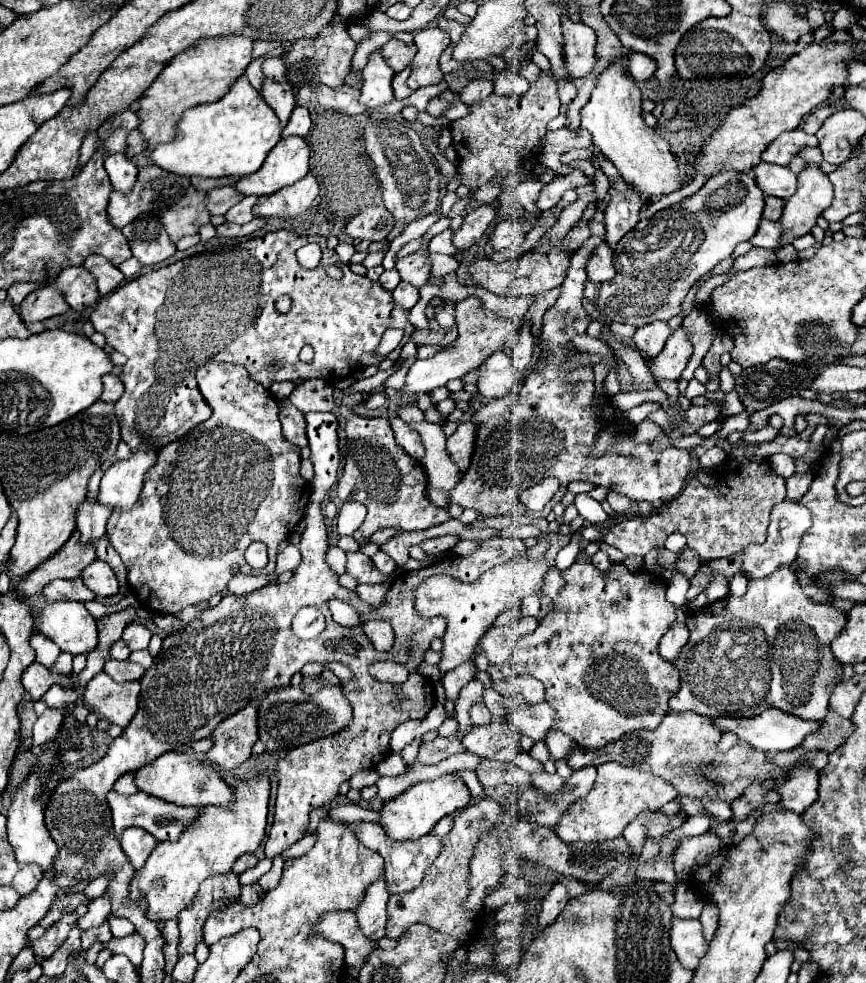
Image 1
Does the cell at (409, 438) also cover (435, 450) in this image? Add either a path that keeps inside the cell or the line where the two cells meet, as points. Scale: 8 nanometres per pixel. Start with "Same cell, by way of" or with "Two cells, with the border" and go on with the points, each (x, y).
Two cells, with the border (399, 416), (403, 417), (407, 423), (410, 423), (411, 427), (419, 433), (422, 439), (425, 456), (420, 461)

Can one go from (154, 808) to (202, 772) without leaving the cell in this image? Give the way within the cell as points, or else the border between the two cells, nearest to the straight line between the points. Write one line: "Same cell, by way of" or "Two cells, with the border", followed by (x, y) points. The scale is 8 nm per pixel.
Two cells, with the border (139, 791), (163, 799), (163, 801), (170, 801), (175, 803), (175, 805), (202, 808)

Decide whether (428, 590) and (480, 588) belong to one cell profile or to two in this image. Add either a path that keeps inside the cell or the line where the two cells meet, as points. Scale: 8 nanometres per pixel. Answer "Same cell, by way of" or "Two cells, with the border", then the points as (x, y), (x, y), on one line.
Same cell, by way of (456, 601)

